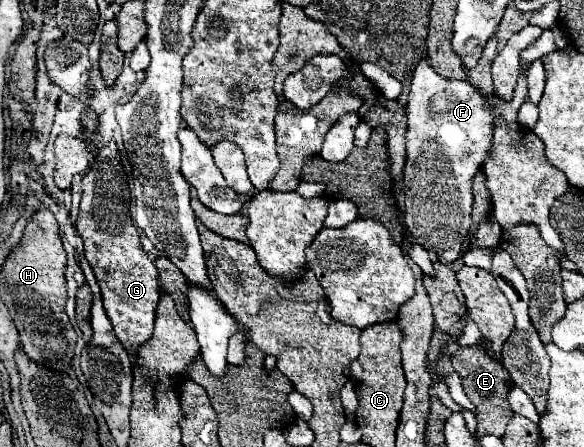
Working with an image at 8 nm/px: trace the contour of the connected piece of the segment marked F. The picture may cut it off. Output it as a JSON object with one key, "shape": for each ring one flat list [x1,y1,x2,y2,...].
{"shape":[[428,60,418,62,410,94,408,94,408,130,406,130,406,164,404,164,404,196,406,196,406,226,412,234,412,238,422,244,426,250,432,250,438,254,442,262,454,262,462,254,462,244,468,234,468,228,472,224,470,212,472,212,472,178,478,172,478,168,484,164,490,148,492,148,492,130,496,120,514,122,518,108,522,102,528,100,528,88,526,88,526,76,518,78,518,88,512,102,500,100,498,96,492,96,492,102,486,100,470,82,462,80,444,80,440,74,434,72,434,68,428,64]]}

